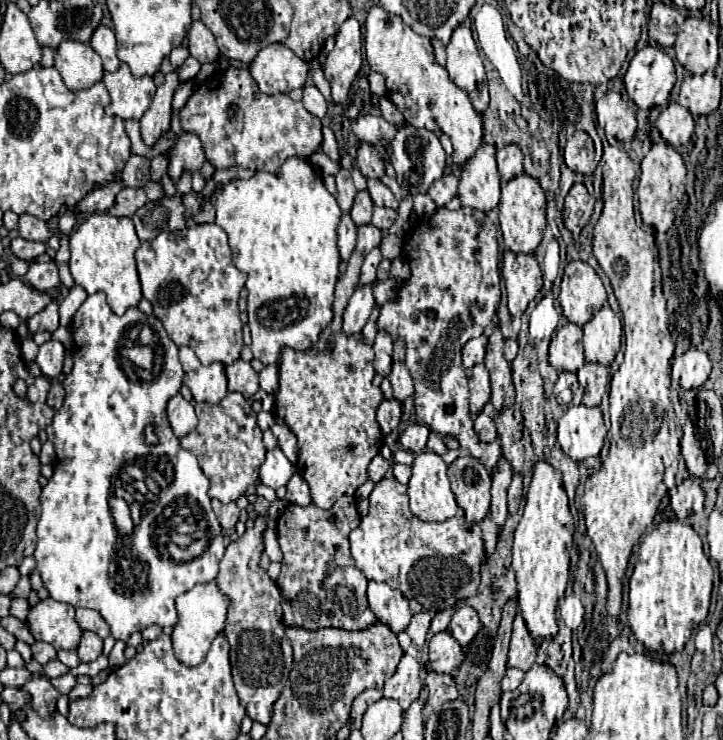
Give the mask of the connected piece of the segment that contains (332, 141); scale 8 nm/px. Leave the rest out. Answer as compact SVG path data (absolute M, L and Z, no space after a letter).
M326 130L326 134L324 134L322 150L324 150L324 152L330 156L330 160L338 162L338 158L340 158L340 152L338 152L338 146L336 146L336 138L334 138L334 134L332 134L330 130Z

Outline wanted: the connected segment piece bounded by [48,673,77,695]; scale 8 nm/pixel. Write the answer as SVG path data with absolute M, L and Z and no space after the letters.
M68 673L59 678L48 678L52 685L60 692L60 694L68 695L73 687L77 684L76 677Z

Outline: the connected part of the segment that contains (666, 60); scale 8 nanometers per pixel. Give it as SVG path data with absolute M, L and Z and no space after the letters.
M646 46L630 60L624 86L638 108L664 106L676 82L674 62L660 46Z

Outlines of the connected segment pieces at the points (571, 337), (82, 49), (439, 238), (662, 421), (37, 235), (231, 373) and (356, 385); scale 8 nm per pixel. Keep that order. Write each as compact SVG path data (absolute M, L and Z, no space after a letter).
M576 324L562 326L550 342L548 360L556 370L578 372L586 362L582 352L582 328Z
M64 40L56 50L56 68L70 90L90 88L102 80L104 68L100 56L90 44Z
M446 206L436 208L430 218L420 220L408 234L404 244L404 260L410 266L410 278L398 288L398 298L386 302L376 320L376 328L390 334L394 340L402 338L406 346L406 368L414 380L414 406L416 416L430 430L452 436L460 442L472 458L482 462L488 472L496 470L496 462L502 458L500 444L480 442L468 410L468 378L462 366L462 348L470 338L476 338L492 322L496 308L500 304L500 272L498 272L498 242L496 226L490 218L476 208L448 210Z
M597 127L597 132L603 144L602 198L604 198L604 210L602 210L600 220L594 226L592 252L594 252L600 268L610 278L616 300L620 304L623 331L626 338L626 352L624 352L622 366L618 368L618 372L614 372L610 382L611 427L608 432L611 435L610 452L608 452L608 458L602 462L602 468L586 480L584 496L582 496L580 504L582 504L582 512L584 512L584 520L586 520L586 534L590 536L592 544L596 548L598 560L606 572L606 578L608 578L606 610L610 616L618 618L620 606L622 606L622 576L628 568L632 548L640 540L642 532L646 532L646 528L654 522L660 500L666 494L666 487L669 490L669 485L664 483L673 482L673 485L676 485L675 478L681 455L680 438L676 434L676 408L680 406L680 402L678 402L677 390L670 384L670 360L674 354L675 344L672 342L669 330L669 315L667 301L662 290L658 248L654 244L654 236L650 232L644 232L634 222L633 182L634 176L636 176L634 162L630 160L628 152L624 148L614 147L608 143L603 128Z
M30 214L20 216L18 232L24 240L32 240L32 242L46 242L52 236L48 224L44 220L38 220L36 216L30 216Z
M236 360L234 364L226 366L226 376L228 376L228 390L230 392L240 392L244 398L252 398L258 392L258 372L244 362Z
M358 226L356 250L348 262L344 278L336 284L334 320L320 332L314 348L306 352L284 348L278 366L280 386L276 392L276 416L296 434L300 448L296 470L308 482L312 502L324 510L332 508L340 496L354 494L356 488L368 480L366 468L382 446L376 410L384 396L380 388L372 384L372 378L376 376L372 366L374 350L362 340L362 334L346 336L342 332L342 314L348 298L354 294L364 256L376 248L380 240L382 232L376 230L376 226Z

